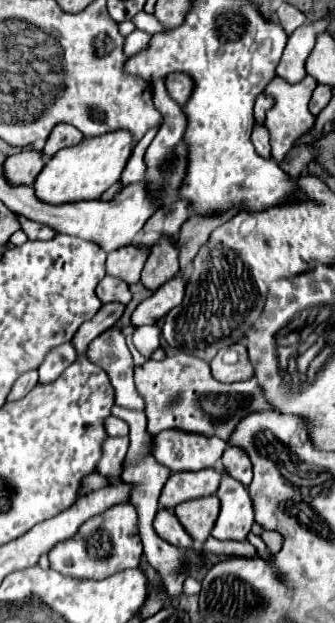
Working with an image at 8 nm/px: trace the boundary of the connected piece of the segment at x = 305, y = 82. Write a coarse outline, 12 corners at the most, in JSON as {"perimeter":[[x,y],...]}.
{"perimeter":[[275,77],[265,93],[273,159],[283,163],[313,129],[309,99],[317,81]]}

